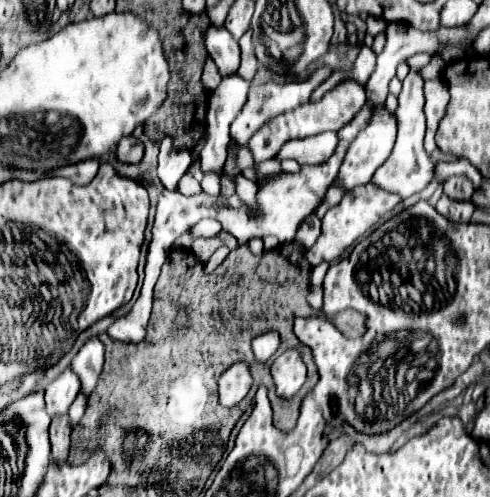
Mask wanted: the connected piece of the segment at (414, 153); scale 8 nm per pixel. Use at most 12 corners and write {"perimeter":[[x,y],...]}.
{"perimeter":[[424,78],[398,96],[398,138],[374,184],[402,198],[434,180],[424,140]]}

